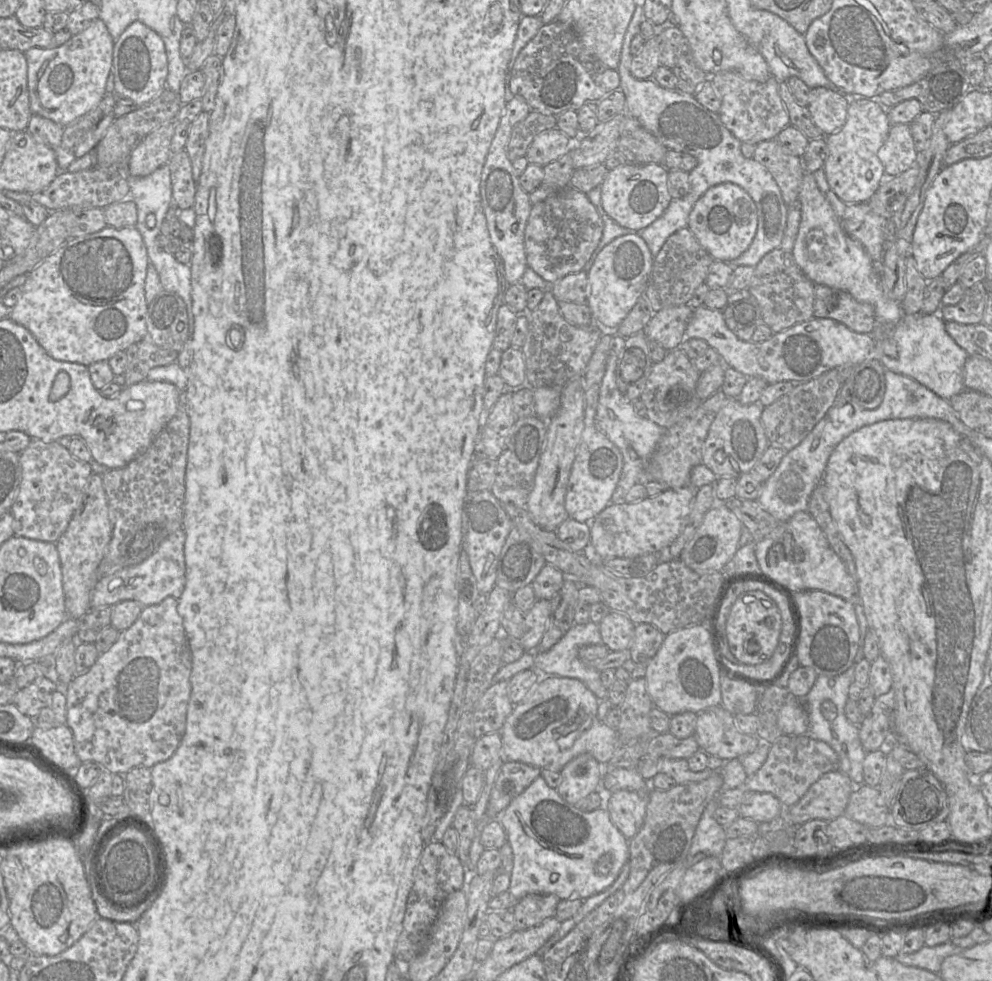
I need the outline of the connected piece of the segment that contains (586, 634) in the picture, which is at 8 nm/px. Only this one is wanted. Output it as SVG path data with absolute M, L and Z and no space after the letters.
M592 621L585 624L574 624L549 650L534 653L534 666L532 669L535 669L541 675L556 675L578 679L583 682L599 700L608 699L608 689L604 687L601 682L600 672L581 661L578 656L578 651L582 646L598 644L602 644L599 624Z

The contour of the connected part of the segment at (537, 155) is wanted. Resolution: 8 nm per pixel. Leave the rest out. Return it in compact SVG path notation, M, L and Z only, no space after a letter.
M555 127L535 136L527 149L525 158L529 164L543 167L571 150L573 142L570 137Z

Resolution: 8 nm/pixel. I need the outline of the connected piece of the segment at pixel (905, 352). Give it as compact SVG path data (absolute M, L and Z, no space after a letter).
M940 309L939 315L904 314L896 325L879 325L872 332L877 341L893 339L898 352L897 358L890 358L881 351L880 345L876 346L875 341L872 358L878 359L886 370L910 377L946 400L966 389L964 365L968 353L948 334L945 321L940 316Z

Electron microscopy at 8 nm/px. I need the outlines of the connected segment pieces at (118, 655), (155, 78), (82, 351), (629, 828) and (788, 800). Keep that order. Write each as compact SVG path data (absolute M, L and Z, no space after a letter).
M167 597L158 604L143 607L137 620L119 633L115 643L99 654L92 667L65 687L66 725L73 733L80 761L95 762L112 774L125 775L135 767L152 768L169 759L186 730L191 670L191 652L178 613L178 600Z
M134 21L114 43L111 73L118 98L131 99L137 107L151 102L166 88L168 75L167 54L161 36L144 23Z
M107 225L97 232L68 238L32 271L25 274L26 282L20 287L21 297L10 309L7 318L26 328L55 360L86 366L101 360L107 361L146 334L148 303L144 286L149 262L146 246L135 226L116 228Z
M617 790L611 793L607 810L613 824L630 840L642 828L646 807L647 795L631 790Z
M809 734L798 736L782 735L770 744L767 758L753 775L748 776L744 784L737 788L746 791L767 792L773 794L785 807L794 805L822 775L838 770L839 757L826 742L815 739Z

